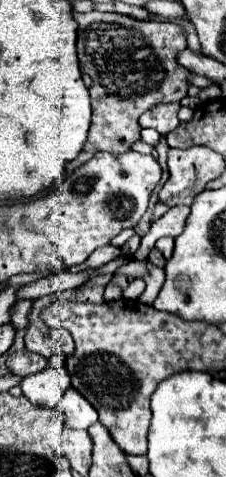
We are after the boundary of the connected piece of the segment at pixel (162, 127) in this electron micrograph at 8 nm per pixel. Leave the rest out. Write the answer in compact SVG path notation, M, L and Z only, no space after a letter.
M162 103L162 105L156 105L156 107L148 109L146 113L142 113L140 125L142 127L152 127L160 135L166 135L172 129L176 129L178 123L180 123L178 121L178 109L180 109L180 103Z

